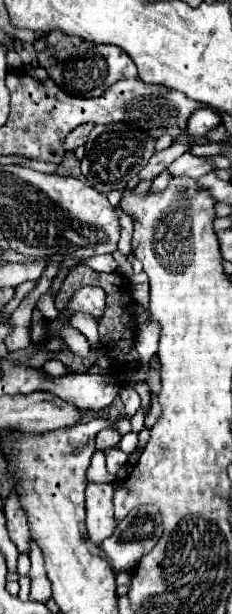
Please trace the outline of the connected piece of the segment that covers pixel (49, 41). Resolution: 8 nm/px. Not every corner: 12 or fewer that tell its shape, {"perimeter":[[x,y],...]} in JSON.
{"perimeter":[[58,30],[38,64],[66,94],[94,98],[138,78],[118,46]]}

